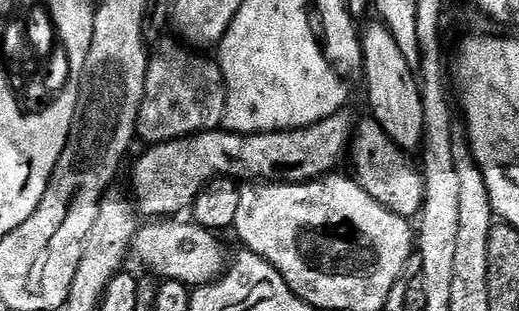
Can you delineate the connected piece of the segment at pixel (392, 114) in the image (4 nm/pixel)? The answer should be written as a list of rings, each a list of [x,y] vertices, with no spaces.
[[[381,22],[365,25],[362,32],[362,49],[364,50],[364,85],[366,96],[370,99],[369,115],[396,142],[396,146],[407,154],[423,147],[426,139],[426,122],[424,120],[424,102],[422,86],[416,75],[415,65],[404,58],[400,46],[396,46],[396,38],[386,25]]]

